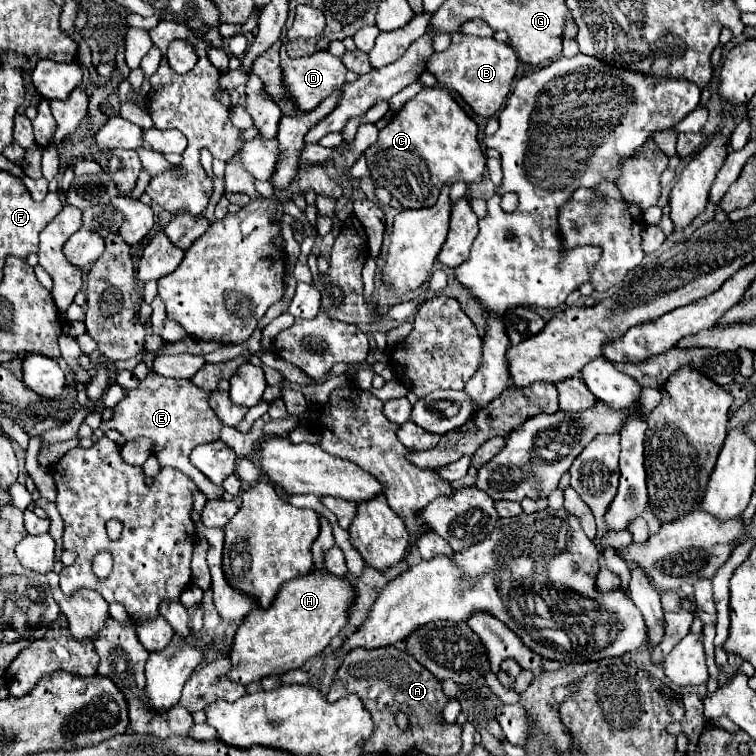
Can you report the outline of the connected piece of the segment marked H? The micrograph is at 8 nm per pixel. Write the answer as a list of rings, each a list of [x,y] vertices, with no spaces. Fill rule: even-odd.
[[[327,572],[285,582],[269,608],[255,606],[237,628],[229,652],[231,668],[227,678],[241,686],[249,686],[265,676],[301,668],[309,658],[321,654],[347,624],[347,608],[353,594],[355,586],[349,578],[333,578]]]

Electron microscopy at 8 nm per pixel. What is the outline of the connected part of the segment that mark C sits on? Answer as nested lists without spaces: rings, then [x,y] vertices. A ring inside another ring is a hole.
[[[423,88],[415,98],[411,98],[379,132],[379,138],[373,146],[367,148],[367,164],[371,178],[383,184],[393,198],[399,200],[403,208],[429,208],[437,202],[437,196],[443,186],[453,182],[481,184],[485,172],[485,154],[477,138],[477,124],[465,114],[465,110],[453,100],[447,88]]]

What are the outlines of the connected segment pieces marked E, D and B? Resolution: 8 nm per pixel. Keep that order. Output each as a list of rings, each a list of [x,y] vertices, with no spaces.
[[[149,372],[135,390],[125,390],[125,398],[113,408],[113,418],[109,426],[125,436],[127,442],[137,438],[151,438],[153,456],[159,460],[161,466],[179,468],[201,488],[201,492],[209,500],[215,500],[221,498],[221,486],[209,482],[209,478],[205,478],[205,474],[197,470],[189,458],[195,446],[211,444],[219,438],[221,422],[217,422],[217,416],[213,416],[213,410],[209,408],[211,394],[213,392],[195,386],[191,380],[165,378]]]
[[[281,50],[281,66],[285,72],[285,86],[291,92],[291,96],[295,98],[297,106],[301,106],[301,110],[313,110],[317,108],[327,96],[335,94],[343,84],[345,84],[345,64],[341,62],[341,58],[329,54],[329,52],[315,52],[313,56],[307,58],[289,58],[285,54],[285,50]]]
[[[453,32],[451,46],[445,52],[435,52],[429,58],[427,72],[431,72],[439,84],[459,92],[477,116],[489,120],[503,108],[507,94],[511,92],[517,66],[517,54],[509,44],[497,42],[495,38],[479,38],[463,32]]]

